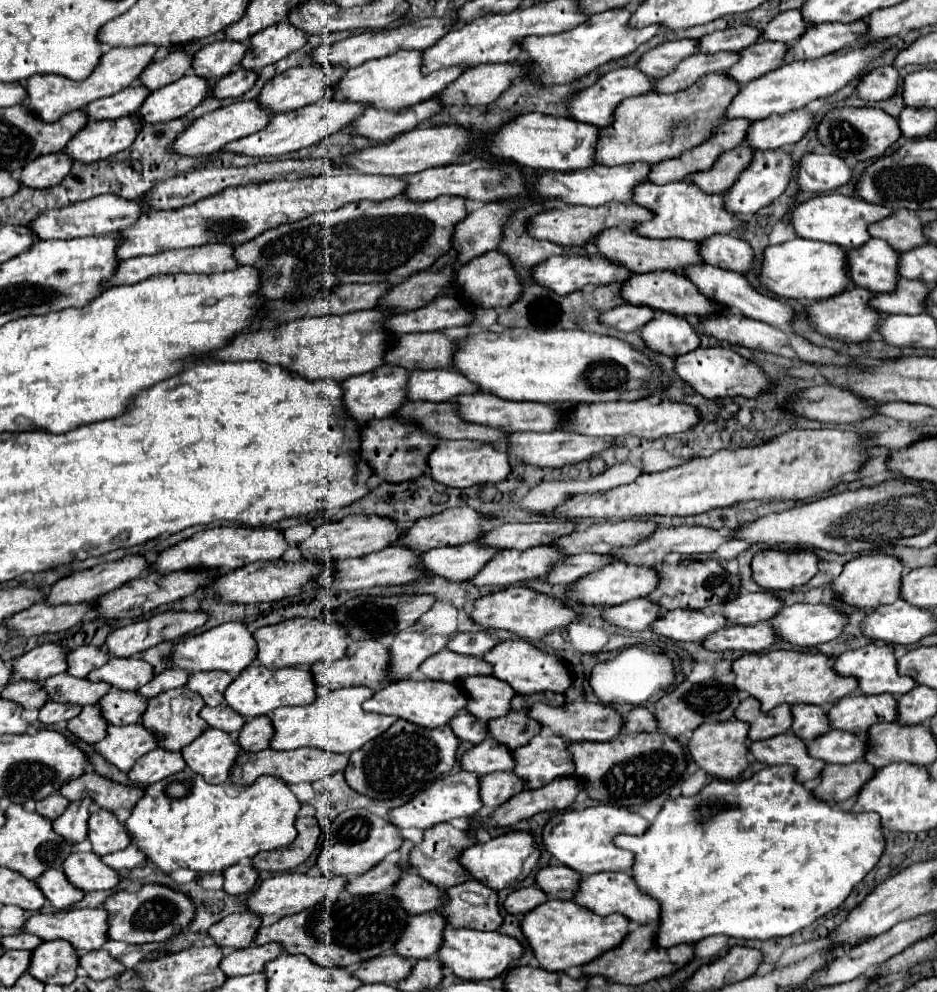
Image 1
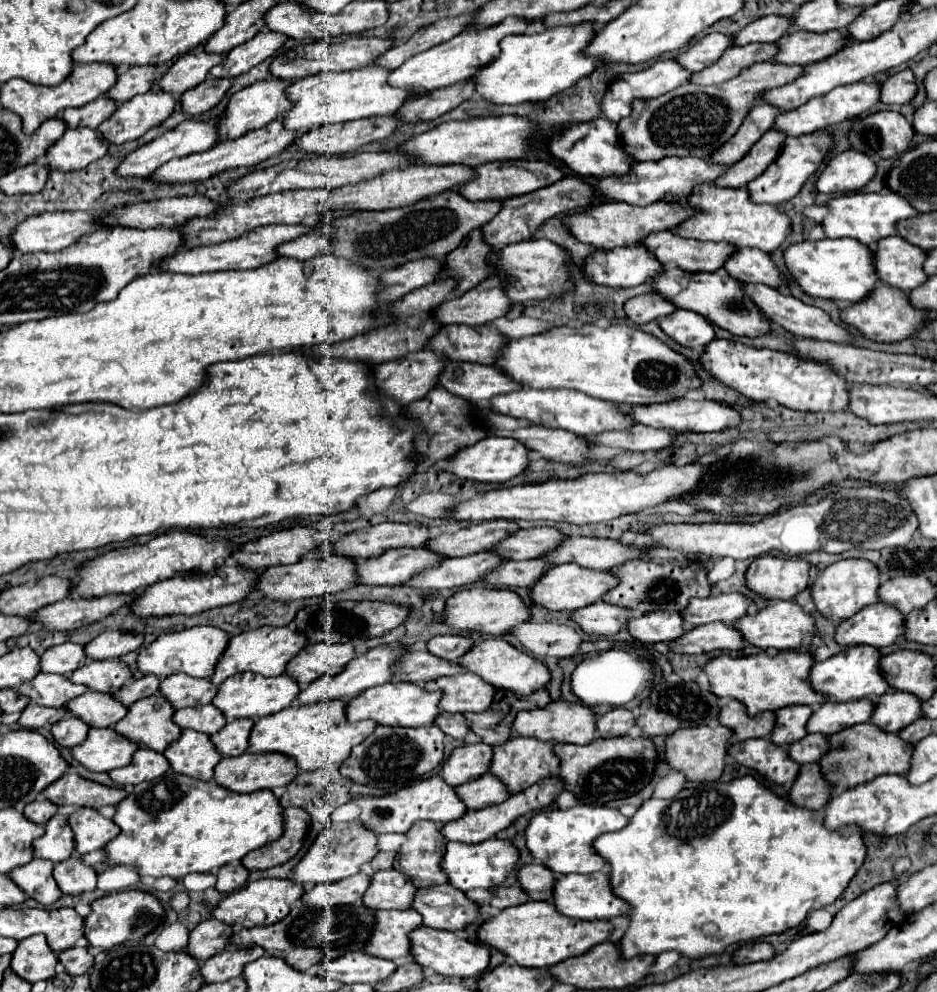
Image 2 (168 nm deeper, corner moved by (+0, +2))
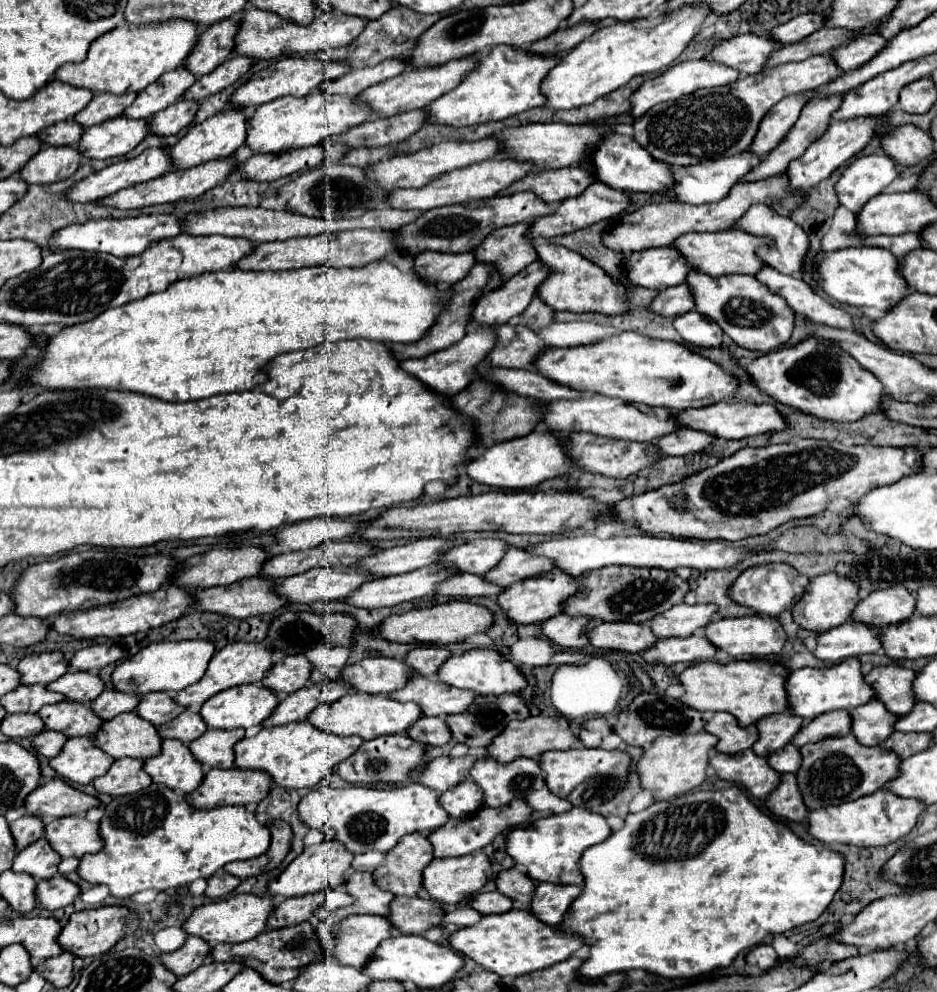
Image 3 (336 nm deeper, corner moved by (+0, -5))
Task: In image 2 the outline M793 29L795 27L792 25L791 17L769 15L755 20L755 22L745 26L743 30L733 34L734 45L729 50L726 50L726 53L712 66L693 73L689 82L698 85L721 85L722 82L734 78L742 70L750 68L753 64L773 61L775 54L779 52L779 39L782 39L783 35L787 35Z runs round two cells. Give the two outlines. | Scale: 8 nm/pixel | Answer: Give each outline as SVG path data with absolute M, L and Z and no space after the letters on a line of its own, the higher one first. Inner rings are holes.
M769 15L755 20L745 26L736 34L733 34L734 45L746 45L750 43L779 42L783 35L793 31L791 17Z
M779 42L732 45L712 66L693 73L689 82L698 85L721 85L753 64L773 61L778 52Z

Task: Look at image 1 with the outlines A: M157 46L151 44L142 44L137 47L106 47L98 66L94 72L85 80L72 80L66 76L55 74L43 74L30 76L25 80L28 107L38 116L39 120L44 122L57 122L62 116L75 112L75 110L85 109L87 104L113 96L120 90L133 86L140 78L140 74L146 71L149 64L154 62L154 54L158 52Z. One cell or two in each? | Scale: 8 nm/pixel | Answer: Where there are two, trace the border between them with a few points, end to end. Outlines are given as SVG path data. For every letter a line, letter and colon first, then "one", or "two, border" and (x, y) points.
A: one

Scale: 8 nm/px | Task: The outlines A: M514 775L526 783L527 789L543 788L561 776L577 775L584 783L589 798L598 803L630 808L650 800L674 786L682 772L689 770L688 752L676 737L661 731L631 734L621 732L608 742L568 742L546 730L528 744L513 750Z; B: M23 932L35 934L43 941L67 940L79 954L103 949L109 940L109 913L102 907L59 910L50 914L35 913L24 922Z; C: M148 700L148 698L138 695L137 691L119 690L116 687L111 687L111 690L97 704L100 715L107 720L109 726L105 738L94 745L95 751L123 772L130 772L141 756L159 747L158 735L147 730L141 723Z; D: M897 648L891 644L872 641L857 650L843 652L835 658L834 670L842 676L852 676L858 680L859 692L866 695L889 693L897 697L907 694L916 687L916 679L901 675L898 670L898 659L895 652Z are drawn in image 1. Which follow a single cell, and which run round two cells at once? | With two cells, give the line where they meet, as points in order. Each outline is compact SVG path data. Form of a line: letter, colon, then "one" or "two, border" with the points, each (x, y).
A: two, border (568, 742), (566, 745), (573, 760), (575, 774)
B: one
C: two, border (140, 722), (137, 721), (120, 726), (109, 725)
D: one

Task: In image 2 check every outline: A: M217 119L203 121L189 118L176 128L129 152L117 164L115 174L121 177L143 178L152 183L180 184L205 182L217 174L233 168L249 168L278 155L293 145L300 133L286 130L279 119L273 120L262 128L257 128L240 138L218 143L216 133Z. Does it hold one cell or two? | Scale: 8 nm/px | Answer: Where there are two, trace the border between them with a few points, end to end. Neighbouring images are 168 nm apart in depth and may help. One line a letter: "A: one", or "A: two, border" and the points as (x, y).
A: two, border (217, 143), (196, 153), (169, 159), (146, 178)

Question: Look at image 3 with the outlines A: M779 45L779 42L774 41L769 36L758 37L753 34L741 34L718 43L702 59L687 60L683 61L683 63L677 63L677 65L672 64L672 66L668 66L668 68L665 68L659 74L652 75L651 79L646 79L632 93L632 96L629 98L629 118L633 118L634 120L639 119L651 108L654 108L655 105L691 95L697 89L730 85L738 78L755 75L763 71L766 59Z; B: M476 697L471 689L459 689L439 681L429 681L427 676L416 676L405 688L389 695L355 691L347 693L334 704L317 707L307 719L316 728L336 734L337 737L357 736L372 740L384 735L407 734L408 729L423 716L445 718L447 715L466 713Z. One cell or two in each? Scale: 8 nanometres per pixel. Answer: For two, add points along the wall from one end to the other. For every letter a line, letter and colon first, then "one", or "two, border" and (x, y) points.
A: two, border (703, 59), (730, 66), (741, 77)
B: two, border (388, 696), (402, 702), (415, 702), (420, 707), (423, 715)

